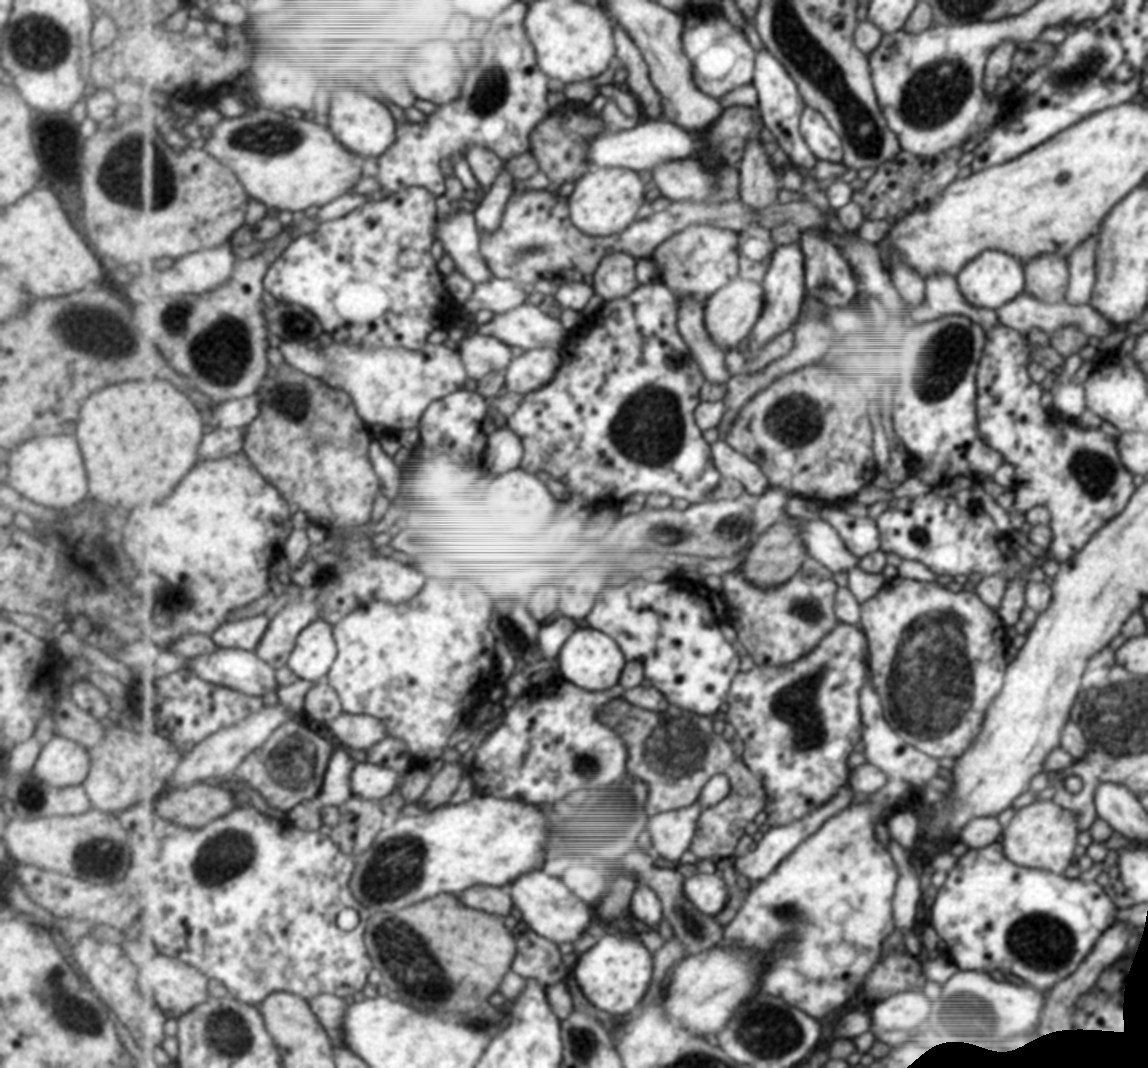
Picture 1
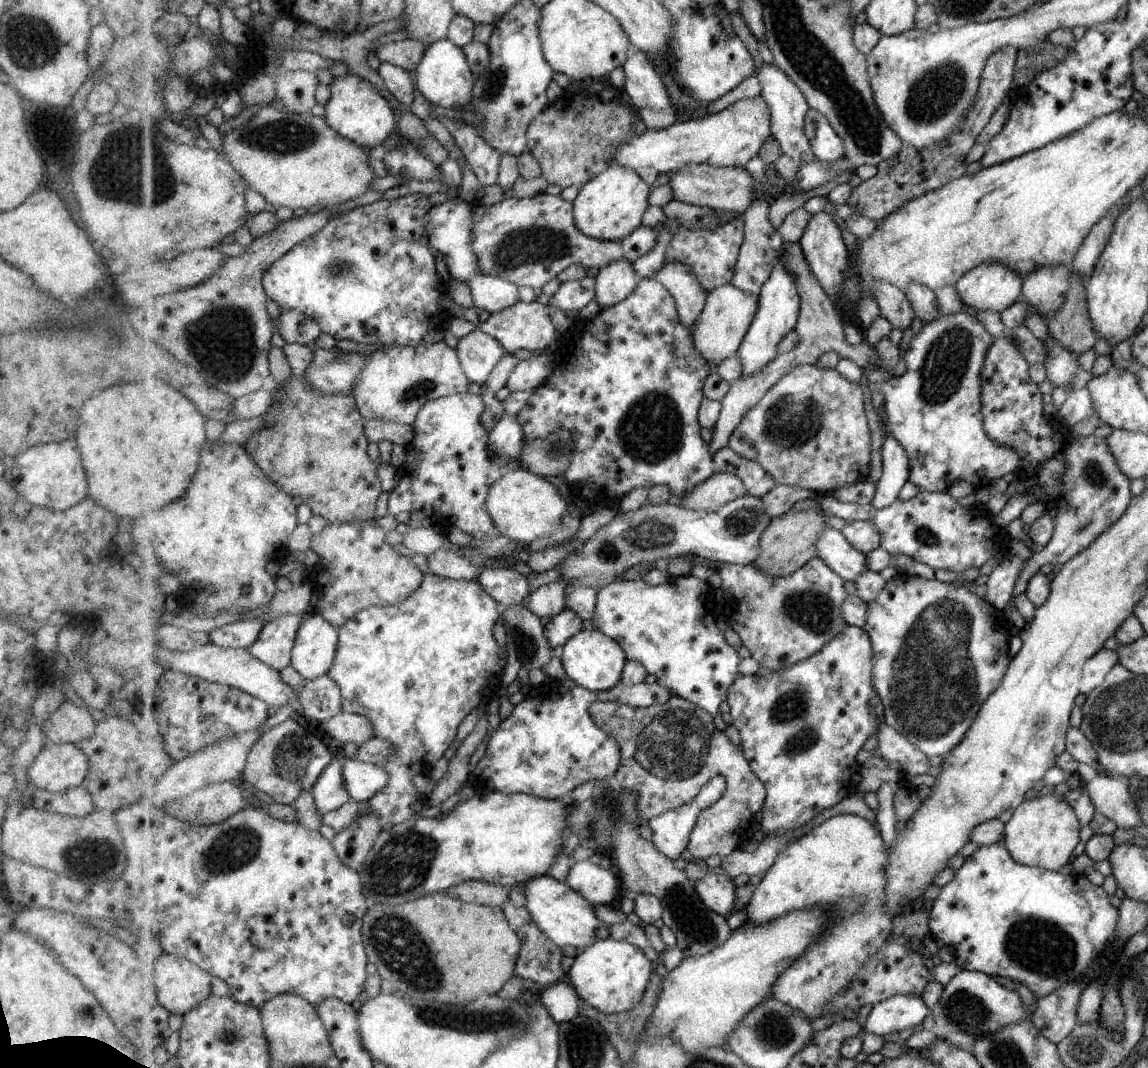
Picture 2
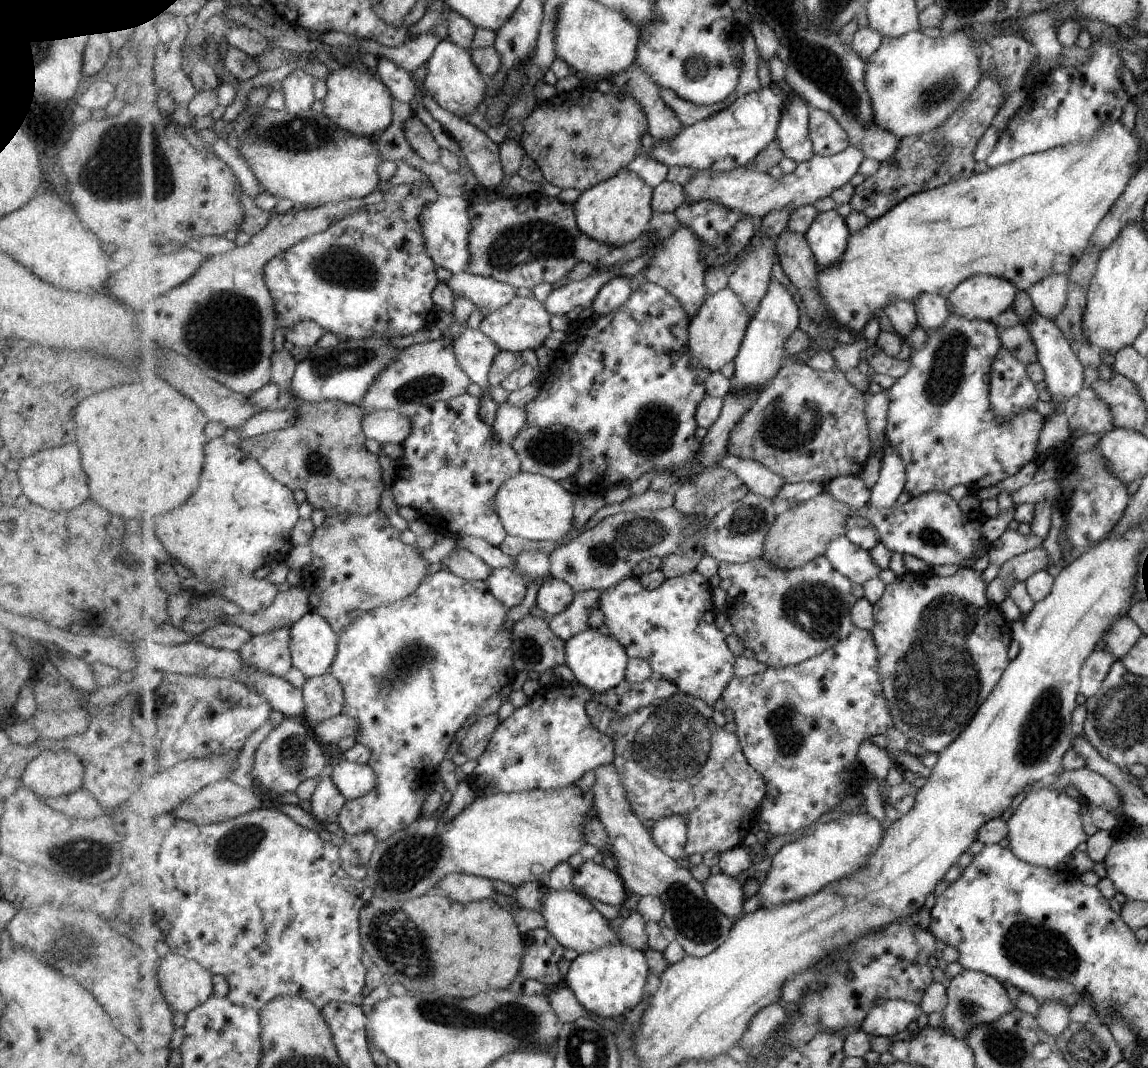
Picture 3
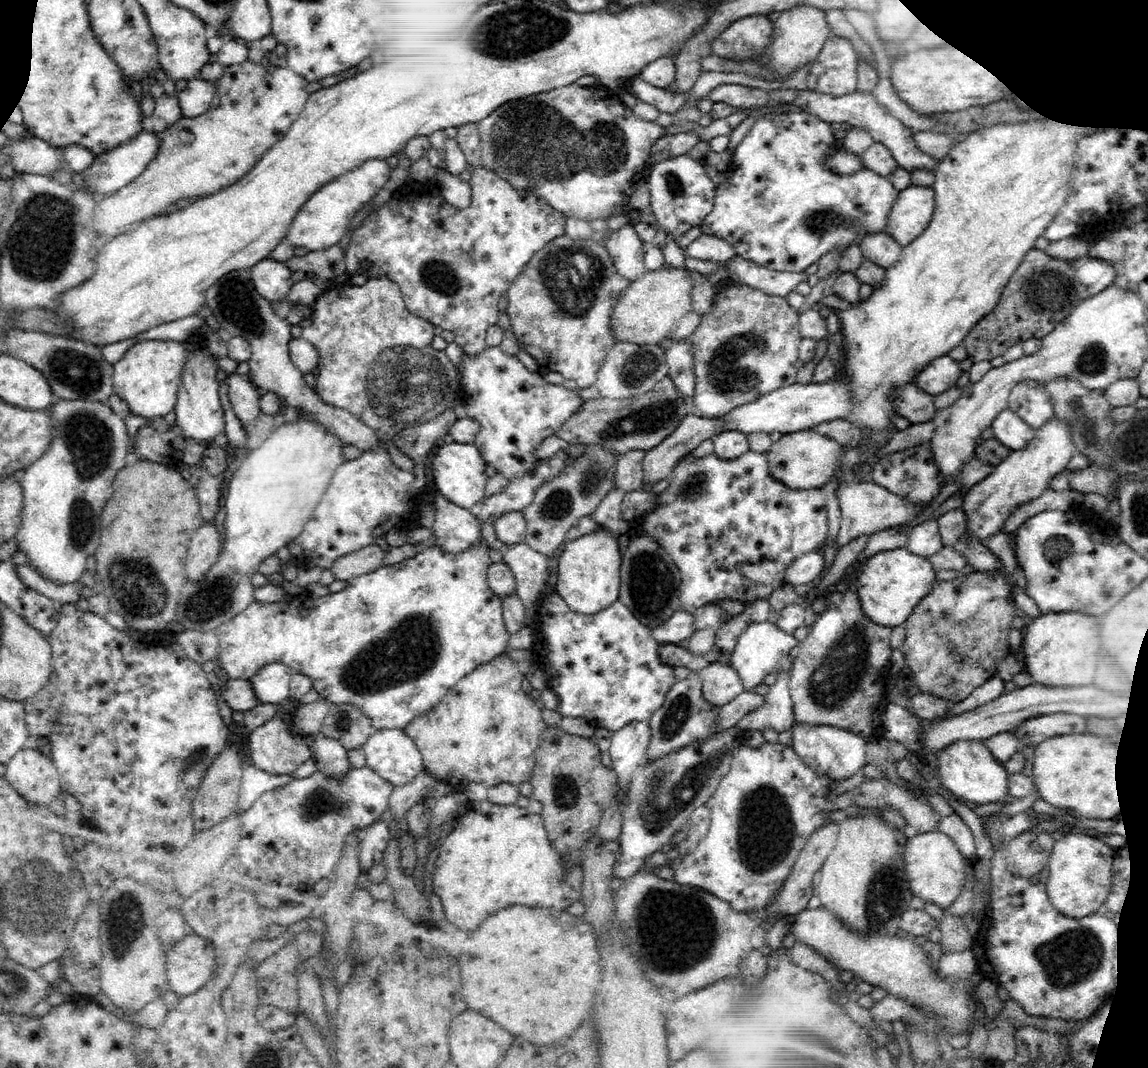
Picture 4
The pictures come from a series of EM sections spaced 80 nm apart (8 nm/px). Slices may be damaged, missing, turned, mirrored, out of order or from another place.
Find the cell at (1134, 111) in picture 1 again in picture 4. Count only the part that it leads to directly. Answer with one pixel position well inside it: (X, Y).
(996, 190)

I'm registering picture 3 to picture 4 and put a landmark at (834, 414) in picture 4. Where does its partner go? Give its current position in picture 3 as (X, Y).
(763, 318)

